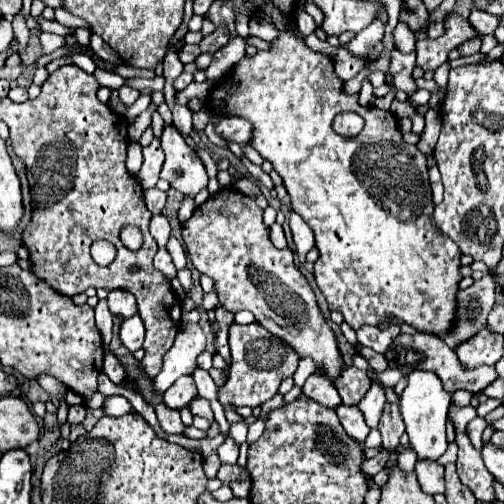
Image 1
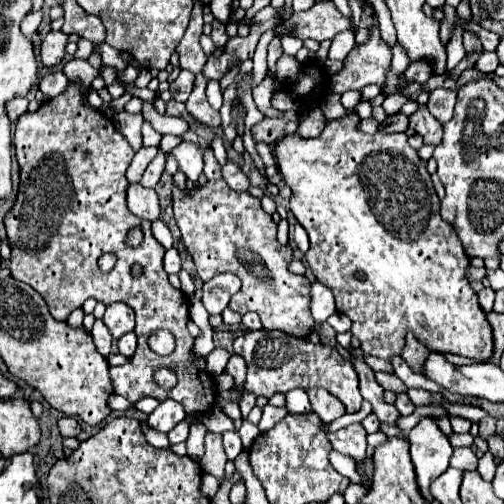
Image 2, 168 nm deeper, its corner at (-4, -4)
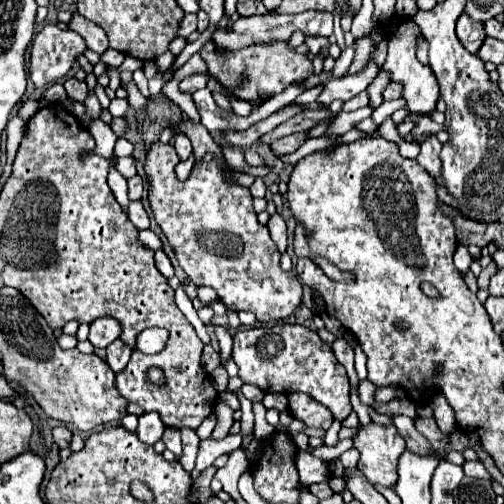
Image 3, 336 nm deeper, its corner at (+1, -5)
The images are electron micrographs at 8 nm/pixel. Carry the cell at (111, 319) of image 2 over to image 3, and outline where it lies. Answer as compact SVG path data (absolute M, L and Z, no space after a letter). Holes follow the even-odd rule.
M101 317L91 323L89 329L89 341L93 347L107 347L113 343L121 333L121 325L111 317Z

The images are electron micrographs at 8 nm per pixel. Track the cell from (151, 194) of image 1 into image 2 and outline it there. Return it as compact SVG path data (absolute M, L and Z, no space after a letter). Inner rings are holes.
M130 184L128 186L128 208L134 212L138 218L146 220L156 220L160 216L160 200L156 190L144 188L140 184Z

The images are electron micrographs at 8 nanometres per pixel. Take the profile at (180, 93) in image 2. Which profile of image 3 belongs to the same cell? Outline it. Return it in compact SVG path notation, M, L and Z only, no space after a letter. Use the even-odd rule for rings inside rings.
M195 73L195 75L189 75L185 77L181 83L179 83L179 89L183 93L193 93L197 89L203 89L207 85L207 75L205 73Z

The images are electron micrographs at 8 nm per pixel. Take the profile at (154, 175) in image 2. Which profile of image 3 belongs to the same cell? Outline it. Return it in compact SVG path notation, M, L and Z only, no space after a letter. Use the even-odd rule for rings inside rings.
M131 177L131 179L127 179L127 189L129 189L129 199L133 199L133 201L137 201L137 199L141 199L141 193L143 193L143 181L141 181L141 177Z

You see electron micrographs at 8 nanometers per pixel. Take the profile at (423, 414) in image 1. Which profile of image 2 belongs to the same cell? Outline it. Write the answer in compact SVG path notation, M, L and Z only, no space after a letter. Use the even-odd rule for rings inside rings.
M422 416L420 422L410 430L408 442L420 492L430 502L432 496L428 486L448 468L448 460L452 456L450 440L438 428L436 416Z

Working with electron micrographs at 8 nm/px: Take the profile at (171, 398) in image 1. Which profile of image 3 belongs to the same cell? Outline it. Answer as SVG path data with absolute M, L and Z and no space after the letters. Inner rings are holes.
M145 413L139 417L139 425L137 425L137 437L141 439L141 443L145 445L155 445L161 435L165 431L165 425L161 421L159 415L155 413Z

